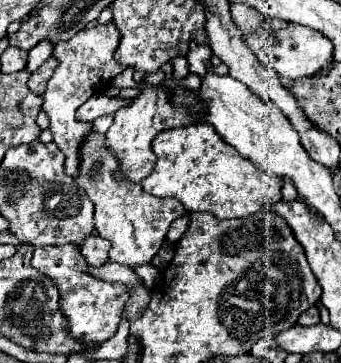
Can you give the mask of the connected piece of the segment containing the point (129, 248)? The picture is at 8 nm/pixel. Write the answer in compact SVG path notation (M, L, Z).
M95 129L85 137L79 147L79 173L75 183L85 189L87 197L95 203L95 231L111 241L109 261L133 267L149 263L161 243L165 241L165 233L169 225L185 215L185 207L171 197L153 197L143 191L143 187L127 177L117 177L119 159L111 155L111 149L105 147L105 135Z

